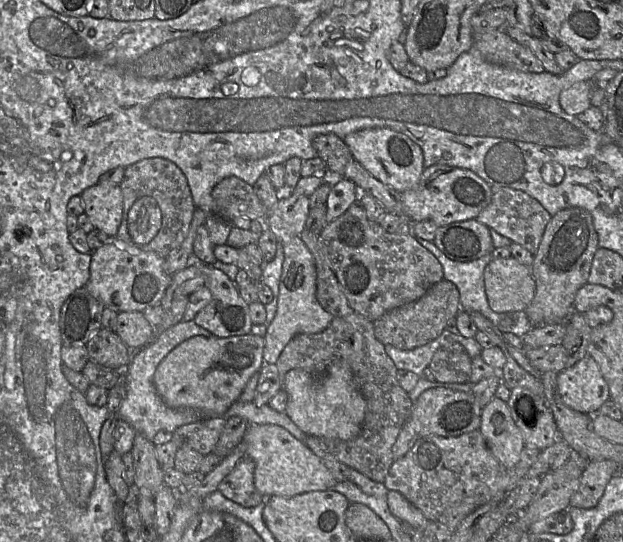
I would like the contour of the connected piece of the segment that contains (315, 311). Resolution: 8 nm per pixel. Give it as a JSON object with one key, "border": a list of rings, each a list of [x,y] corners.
{"border":[[[293,236],[282,242],[284,262],[279,281],[277,310],[273,321],[267,326],[264,335],[263,361],[276,364],[282,350],[297,334],[319,333],[325,330],[332,316],[326,312],[316,298],[316,265],[310,250],[300,236]]]}

